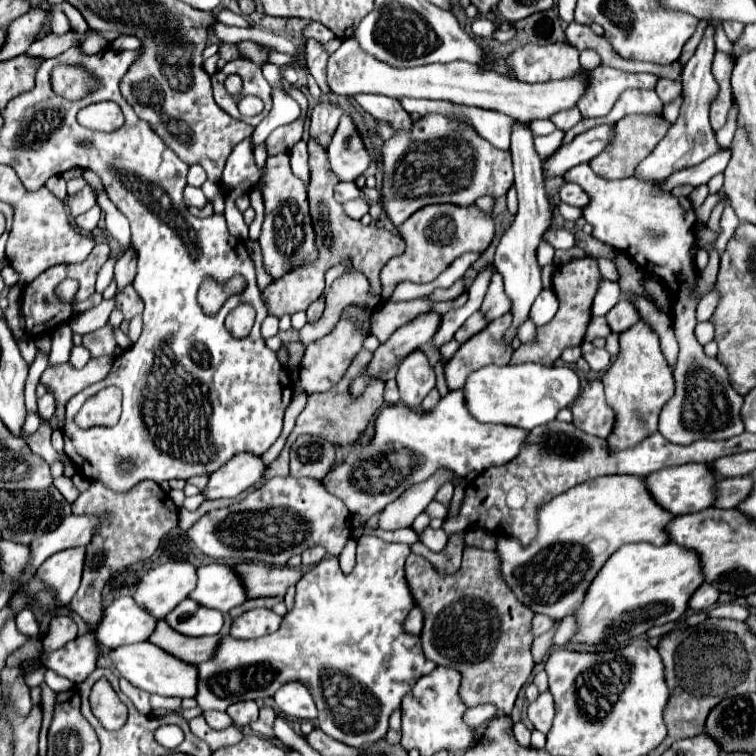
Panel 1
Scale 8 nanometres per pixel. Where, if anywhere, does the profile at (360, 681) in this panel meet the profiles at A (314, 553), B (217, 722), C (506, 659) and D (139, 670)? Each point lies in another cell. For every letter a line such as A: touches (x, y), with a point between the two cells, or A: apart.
A: touches (318, 562)
B: touches (217, 710)
C: touches (407, 581)
D: touches (198, 673)

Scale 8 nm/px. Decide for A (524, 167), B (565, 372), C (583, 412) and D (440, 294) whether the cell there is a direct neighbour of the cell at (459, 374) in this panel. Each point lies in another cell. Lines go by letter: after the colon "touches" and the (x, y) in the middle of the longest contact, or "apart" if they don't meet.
A: touches (506, 330)
B: touches (480, 368)
C: apart
D: apart

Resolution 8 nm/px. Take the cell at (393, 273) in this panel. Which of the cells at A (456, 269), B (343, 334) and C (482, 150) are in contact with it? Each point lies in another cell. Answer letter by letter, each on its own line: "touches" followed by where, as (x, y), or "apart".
A: touches (455, 260)
B: apart
C: touches (436, 203)

